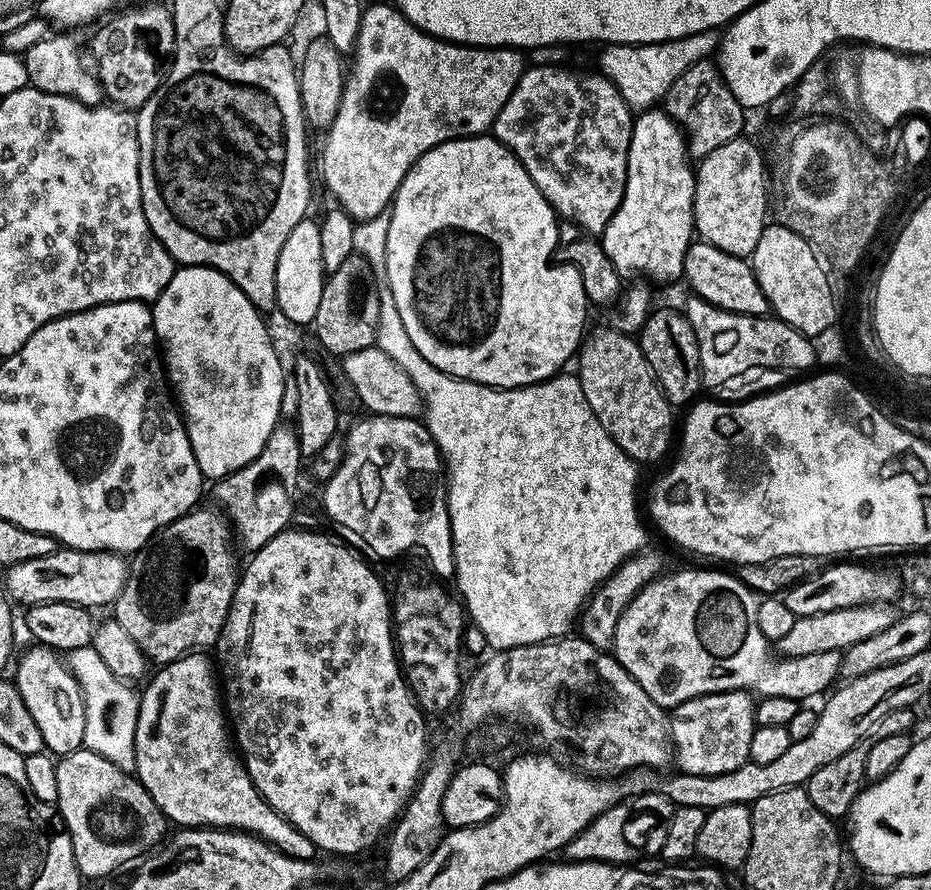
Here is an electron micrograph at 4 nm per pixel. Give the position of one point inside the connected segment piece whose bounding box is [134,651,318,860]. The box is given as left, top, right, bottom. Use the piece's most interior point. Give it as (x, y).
(185, 756)

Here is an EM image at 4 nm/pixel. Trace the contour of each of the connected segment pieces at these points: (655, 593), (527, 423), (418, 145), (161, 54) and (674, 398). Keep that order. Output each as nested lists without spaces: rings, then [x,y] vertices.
[[[684,568],[673,576],[668,575],[657,576],[624,607],[610,645],[616,660],[658,706],[671,710],[690,698],[715,692],[751,692],[760,698],[777,696],[808,702],[811,696],[827,693],[837,683],[840,652],[787,658],[780,654],[772,656],[773,645],[765,641],[758,628],[757,593],[750,591],[735,575],[707,572],[704,568]]]
[[[386,286],[380,288],[380,321],[376,331],[376,344],[394,363],[402,366],[402,370],[406,370],[406,374],[420,391],[423,423],[428,425],[440,451],[440,459],[444,461],[448,513],[456,563],[454,581],[456,580],[457,586],[460,587],[459,595],[471,623],[478,630],[482,630],[482,634],[486,634],[486,642],[492,650],[567,637],[573,631],[588,597],[612,575],[613,570],[622,561],[627,560],[629,556],[635,556],[645,547],[644,524],[640,521],[639,510],[636,509],[637,465],[616,445],[612,435],[590,410],[586,394],[582,394],[579,375],[557,374],[551,380],[544,380],[541,384],[527,384],[524,388],[491,388],[485,384],[476,384],[473,380],[460,380],[457,376],[451,376],[449,372],[438,370],[430,362],[426,362],[422,354],[418,354],[418,346],[410,342],[410,334],[406,334],[406,326],[402,326],[402,317],[398,314],[398,306],[394,306],[392,292]]]
[[[369,3],[364,9],[356,46],[350,53],[353,64],[346,72],[342,102],[334,122],[326,130],[328,137],[324,140],[324,157],[320,160],[324,167],[324,184],[336,199],[333,201],[357,222],[386,211],[396,199],[402,178],[422,154],[448,140],[487,133],[498,110],[506,106],[506,98],[510,98],[514,86],[518,86],[518,78],[526,67],[523,51],[440,40],[413,26],[399,8],[388,4]]]
[[[167,3],[126,8],[108,18],[113,20],[105,19],[105,24],[93,34],[92,60],[96,63],[94,75],[103,95],[105,92],[117,108],[138,110],[164,81],[172,53],[176,51],[176,35],[172,9]]]
[[[659,308],[649,315],[644,327],[640,329],[638,343],[668,403],[673,406],[684,403],[687,405],[697,399],[696,391],[702,388],[698,338],[694,334],[694,326],[690,326],[688,317],[683,311]]]

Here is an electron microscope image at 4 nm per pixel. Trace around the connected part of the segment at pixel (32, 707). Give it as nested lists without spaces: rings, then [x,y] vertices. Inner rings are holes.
[[[32,646],[32,649],[18,660],[15,661],[17,664],[14,683],[18,694],[22,694],[22,702],[26,702],[26,710],[30,710],[30,718],[34,718],[34,722],[38,722],[38,730],[42,730],[45,749],[61,757],[84,747],[84,695],[80,693],[72,669],[53,649],[43,646]]]

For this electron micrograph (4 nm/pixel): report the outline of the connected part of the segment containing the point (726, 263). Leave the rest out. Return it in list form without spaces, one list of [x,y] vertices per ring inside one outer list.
[[[694,242],[686,250],[684,259],[683,283],[693,288],[699,299],[713,304],[727,312],[737,312],[739,316],[768,316],[770,309],[762,286],[754,274],[751,263],[745,257],[726,254],[714,246],[703,242]]]

